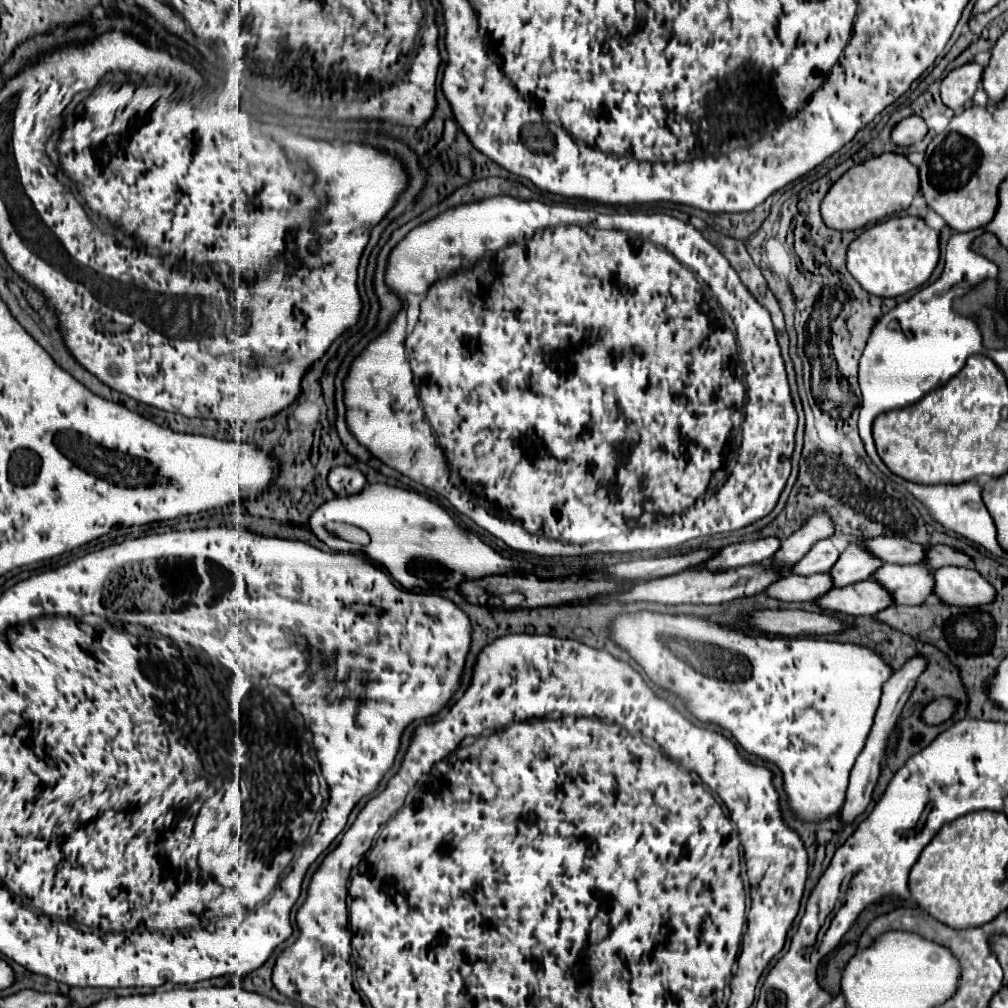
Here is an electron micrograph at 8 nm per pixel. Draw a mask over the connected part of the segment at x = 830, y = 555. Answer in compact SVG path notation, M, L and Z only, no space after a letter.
M822 540L810 548L810 552L792 566L790 572L794 574L818 574L828 572L834 566L834 560L838 560L838 550L832 544L832 540Z

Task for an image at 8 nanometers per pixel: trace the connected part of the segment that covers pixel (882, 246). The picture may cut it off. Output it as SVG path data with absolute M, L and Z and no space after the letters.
M894 216L864 230L848 248L846 268L854 280L874 296L894 298L928 282L938 264L940 232L916 216Z

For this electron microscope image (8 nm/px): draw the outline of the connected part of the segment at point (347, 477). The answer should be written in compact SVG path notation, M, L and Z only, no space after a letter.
M338 466L330 470L327 482L338 496L352 496L366 486L366 476L352 466Z

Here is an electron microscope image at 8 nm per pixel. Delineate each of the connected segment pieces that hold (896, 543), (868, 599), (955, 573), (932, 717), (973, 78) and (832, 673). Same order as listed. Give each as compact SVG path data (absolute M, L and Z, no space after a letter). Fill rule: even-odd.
M886 538L864 540L866 550L886 564L922 564L926 556L926 546L914 544L906 538Z
M874 580L850 584L846 588L832 588L816 602L822 610L840 612L848 616L874 616L892 604L892 596Z
M944 566L934 570L934 594L950 606L980 606L994 600L994 588L974 568Z
M950 698L932 700L922 710L922 722L926 722L926 724L942 724L944 720L948 720L952 716L954 706L956 706L956 702L950 700Z
M968 62L960 68L954 68L940 84L942 102L952 110L966 106L972 100L978 82L982 80L982 72L984 68L976 62Z
M646 610L644 612L638 612L638 614L630 614L630 616L618 616L616 620L612 620L610 630L612 630L612 640L616 644L620 644L624 650L628 650L634 656L634 660L642 664L642 668L646 670L646 674L650 674L650 678L654 682L658 682L658 686L664 686L670 692L680 694L684 698L684 702L688 704L690 712L698 720L702 720L702 722L716 722L718 726L730 730L732 736L738 740L738 744L746 752L756 754L756 756L762 756L762 758L774 762L784 772L784 788L786 788L790 806L792 806L792 810L800 818L804 818L804 820L822 820L822 818L828 818L830 814L834 814L834 812L838 812L842 808L850 770L854 766L854 760L858 758L858 752L862 752L864 742L868 738L868 732L872 728L874 714L876 714L876 708L880 704L882 686L884 686L884 682L892 674L890 666L876 652L872 652L872 650L868 650L864 646L858 646L858 644L842 644L842 642L836 641L812 640L812 638L794 638L794 640L790 640L790 638L772 638L770 640L766 636L748 636L748 634L744 634L740 630L730 630L726 626L712 624L712 622L706 622L706 620L696 618L696 616L652 614L652 612L646 612ZM658 644L662 644L662 652L666 652L666 648L670 648L672 650L672 656L670 656L670 652L666 652L666 656L662 656L662 652L658 652Z

